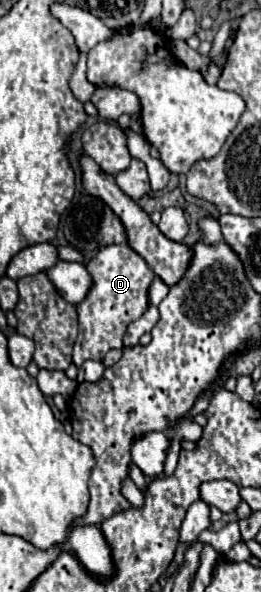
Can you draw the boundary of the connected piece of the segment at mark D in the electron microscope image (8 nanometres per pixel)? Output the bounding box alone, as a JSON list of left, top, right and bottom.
[73,246,155,366]

